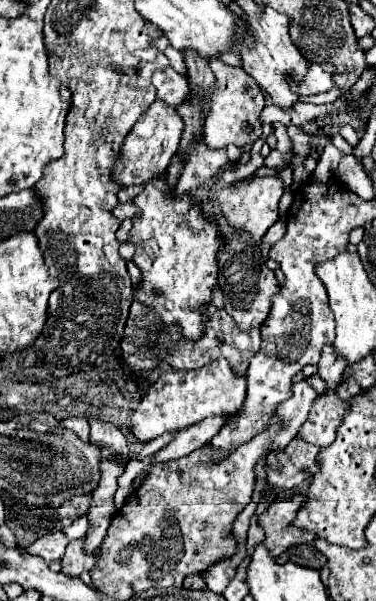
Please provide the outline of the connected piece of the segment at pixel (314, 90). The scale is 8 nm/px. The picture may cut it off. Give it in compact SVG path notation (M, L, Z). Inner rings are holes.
M309 65L307 73L299 81L293 81L293 73L289 75L289 87L299 97L317 95L335 87L331 81L333 73L335 73L333 65Z

